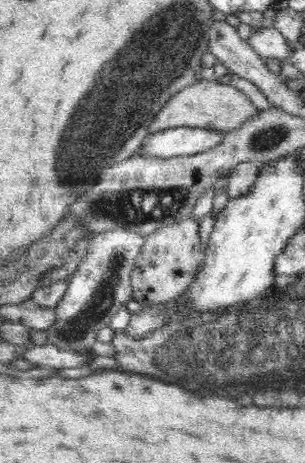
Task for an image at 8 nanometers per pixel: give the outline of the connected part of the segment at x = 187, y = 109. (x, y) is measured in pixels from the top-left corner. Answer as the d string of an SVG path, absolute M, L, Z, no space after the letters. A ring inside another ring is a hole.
M199 79L196 83L181 89L175 93L170 101L167 101L158 115L151 121L147 131L166 131L178 127L206 128L230 133L238 129L250 116L255 116L259 111L242 91L230 84L221 84L218 81L206 81Z

